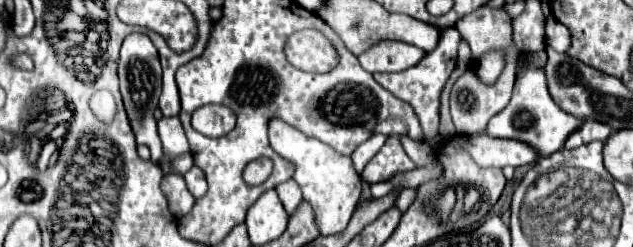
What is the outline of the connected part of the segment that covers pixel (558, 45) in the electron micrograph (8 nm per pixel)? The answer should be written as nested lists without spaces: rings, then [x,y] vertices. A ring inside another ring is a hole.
[[[548,17],[546,19],[546,41],[554,51],[564,53],[564,49],[568,49],[568,43],[570,43],[570,33],[554,17]]]

